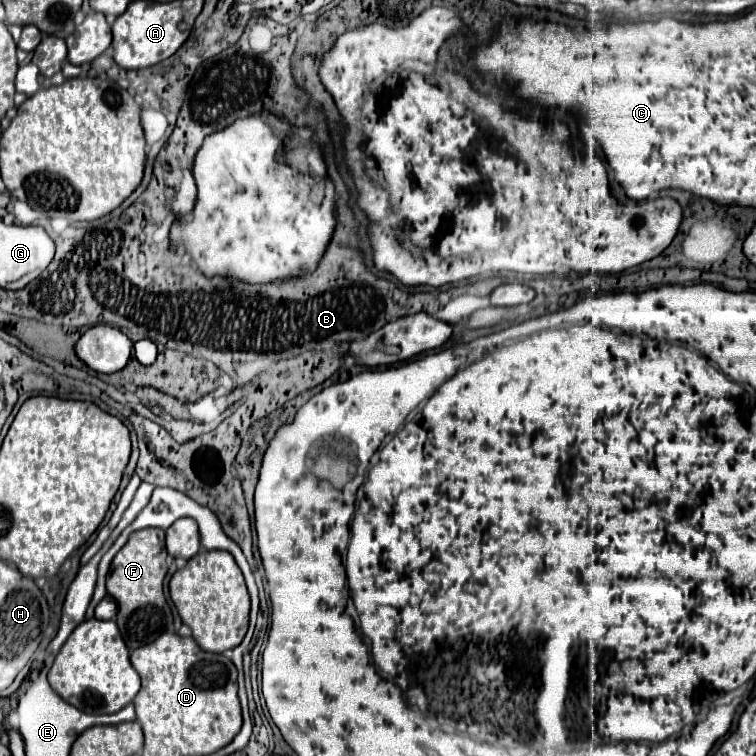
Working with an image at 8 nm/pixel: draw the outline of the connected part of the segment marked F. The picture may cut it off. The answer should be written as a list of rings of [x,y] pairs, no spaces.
[[[141,529],[131,533],[129,541],[115,555],[109,579],[107,593],[117,601],[117,627],[129,651],[135,651],[141,645],[155,641],[165,629],[173,631],[171,609],[163,595],[163,579],[167,575],[167,551],[165,551],[165,533],[161,529]]]

